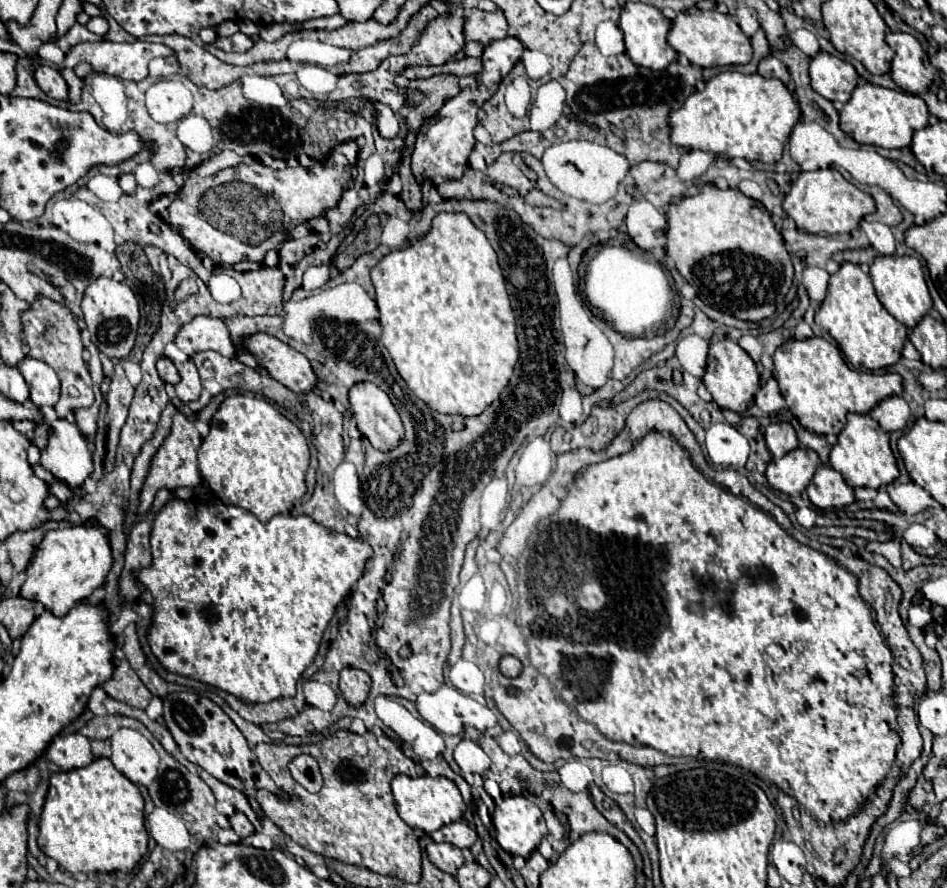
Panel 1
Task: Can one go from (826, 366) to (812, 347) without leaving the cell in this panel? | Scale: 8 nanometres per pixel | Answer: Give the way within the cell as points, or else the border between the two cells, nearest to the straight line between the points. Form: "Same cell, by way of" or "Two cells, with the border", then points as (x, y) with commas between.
Same cell, by way of (821, 366)

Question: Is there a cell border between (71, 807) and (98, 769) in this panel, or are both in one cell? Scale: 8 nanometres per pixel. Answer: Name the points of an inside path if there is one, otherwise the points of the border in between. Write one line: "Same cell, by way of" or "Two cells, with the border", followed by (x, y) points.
Same cell, by way of (83, 810), (93, 803), (90, 771)

